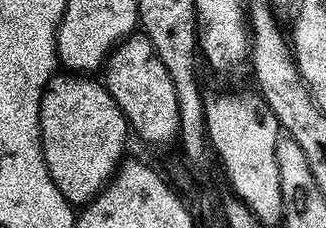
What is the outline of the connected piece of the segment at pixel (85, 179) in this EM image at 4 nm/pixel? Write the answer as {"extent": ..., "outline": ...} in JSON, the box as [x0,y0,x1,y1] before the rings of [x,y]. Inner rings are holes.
{"extent":[39,74,131,206],"outline":[[[85,74],[54,75],[41,95],[39,126],[41,127],[41,149],[51,174],[51,182],[74,206],[84,206],[99,195],[113,178],[122,163],[125,152],[125,139],[131,136],[131,129],[120,107],[108,92],[104,83],[97,84]]]}

